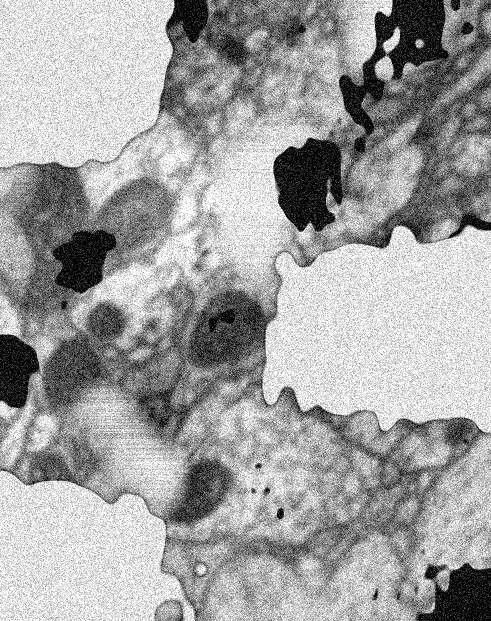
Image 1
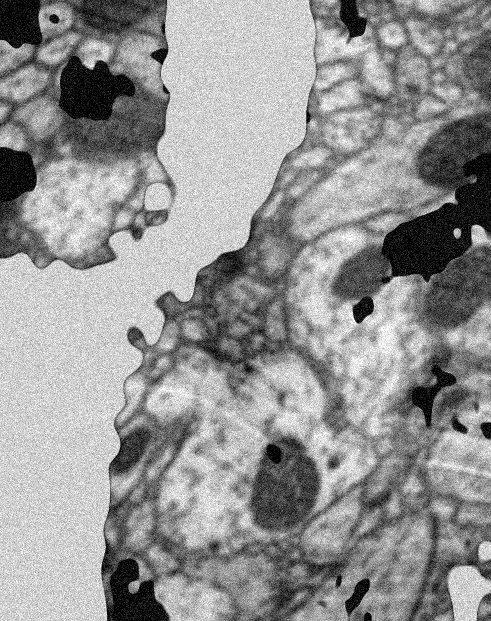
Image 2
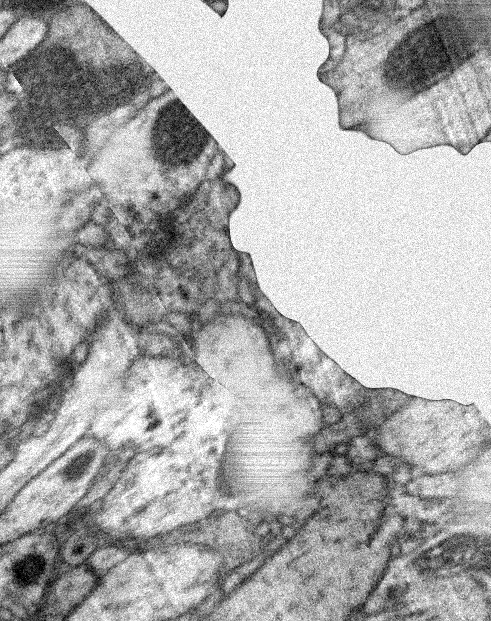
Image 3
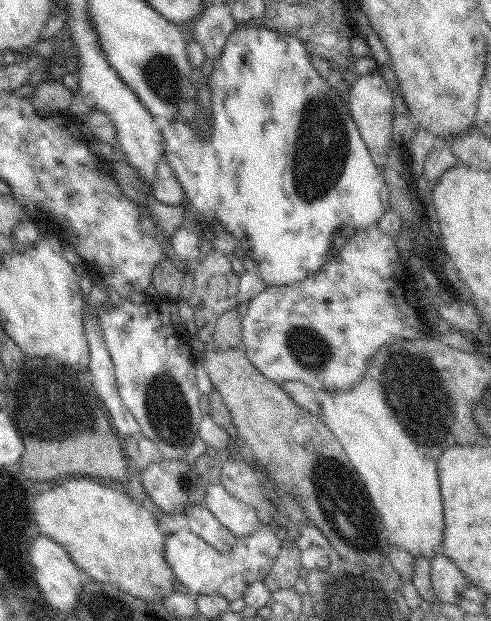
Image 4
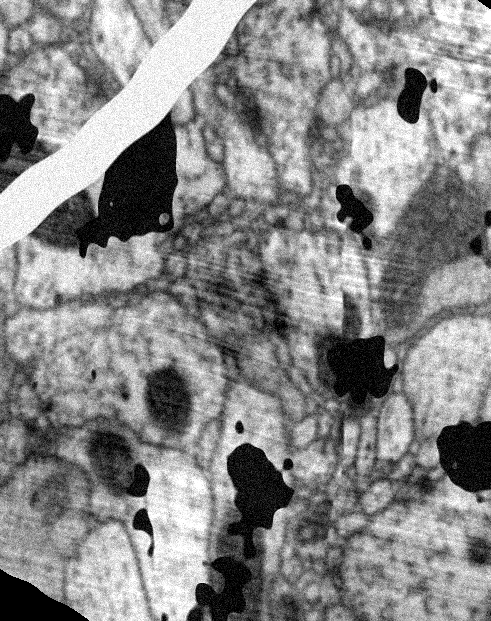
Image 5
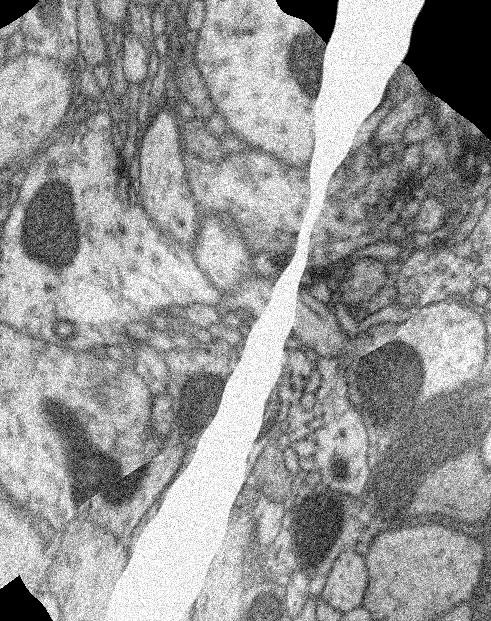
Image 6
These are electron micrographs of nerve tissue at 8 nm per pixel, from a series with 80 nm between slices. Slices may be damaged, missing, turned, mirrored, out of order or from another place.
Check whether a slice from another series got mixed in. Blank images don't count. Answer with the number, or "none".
none

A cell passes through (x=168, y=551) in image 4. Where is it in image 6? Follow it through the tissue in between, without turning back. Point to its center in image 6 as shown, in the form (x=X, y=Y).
(x=342, y=589)

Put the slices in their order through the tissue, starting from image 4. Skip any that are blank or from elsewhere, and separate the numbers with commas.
4, 2, 3, 5, 1, 6

